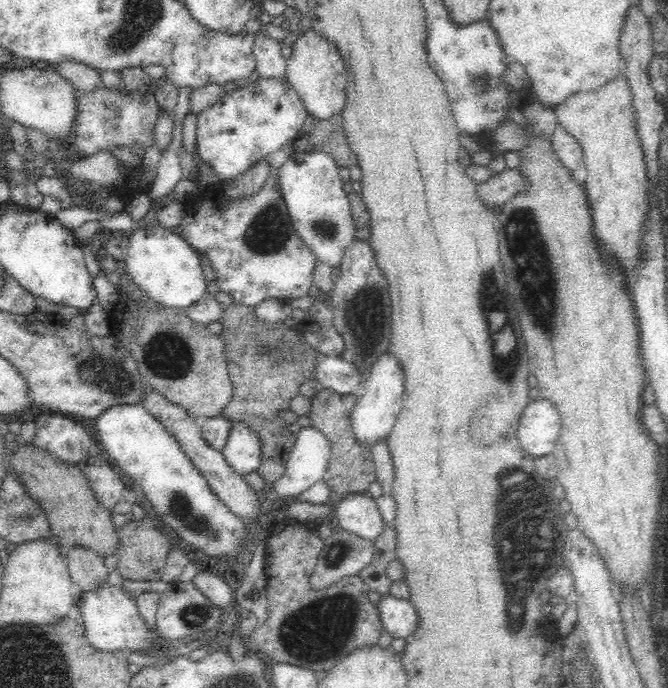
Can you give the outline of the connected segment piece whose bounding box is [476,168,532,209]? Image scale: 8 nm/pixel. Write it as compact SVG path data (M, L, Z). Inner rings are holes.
M505 169L495 174L482 184L478 184L476 191L478 197L488 205L490 209L498 209L518 194L524 194L530 188L530 181L520 173L520 170Z

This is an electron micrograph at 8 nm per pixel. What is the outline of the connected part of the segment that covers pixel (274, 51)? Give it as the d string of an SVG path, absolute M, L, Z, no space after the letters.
M262 32L255 34L253 53L260 78L287 82L287 60L282 56L281 46L281 42Z

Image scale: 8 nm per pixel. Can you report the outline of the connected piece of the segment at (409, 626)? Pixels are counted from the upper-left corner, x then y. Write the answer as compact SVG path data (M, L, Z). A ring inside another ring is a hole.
M384 595L376 604L376 611L382 628L393 638L406 638L418 626L416 609L408 599Z

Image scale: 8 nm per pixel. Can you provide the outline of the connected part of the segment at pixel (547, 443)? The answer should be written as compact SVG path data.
M535 398L524 408L517 426L522 448L533 457L553 453L561 433L560 413L546 399Z

